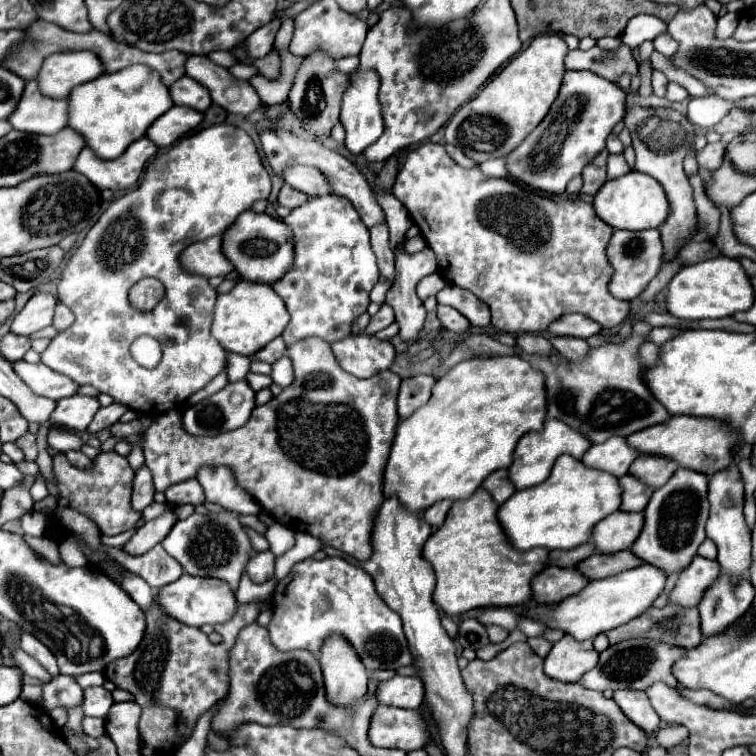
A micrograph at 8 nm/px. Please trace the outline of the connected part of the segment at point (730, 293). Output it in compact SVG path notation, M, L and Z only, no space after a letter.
M717 256L703 260L693 266L681 268L673 280L667 284L667 310L681 320L705 320L705 318L725 318L739 310L747 310L755 300L755 290L749 282L737 258Z

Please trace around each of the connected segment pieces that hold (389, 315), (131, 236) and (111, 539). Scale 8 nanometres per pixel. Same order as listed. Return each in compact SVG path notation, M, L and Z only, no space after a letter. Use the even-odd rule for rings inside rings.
M383 304L383 306L381 306L381 310L379 310L375 316L371 316L369 328L367 328L363 334L375 334L375 332L379 332L379 330L387 328L393 320L395 320L395 312L391 310L391 306Z
M215 124L181 138L167 152L159 152L149 162L141 184L111 202L67 262L57 286L57 298L71 308L75 322L51 340L49 348L41 354L41 362L81 386L95 386L97 390L113 396L115 402L141 414L157 416L165 410L181 408L189 396L209 384L225 368L227 352L209 332L217 300L215 288L207 278L185 272L179 264L179 254L197 240L223 234L241 212L249 210L255 200L265 200L269 192L271 180L261 164L257 148L251 136L237 126ZM147 276L163 282L165 296L151 312L141 312L129 302L129 290L137 280ZM143 334L155 338L163 350L159 366L151 370L139 366L129 352L133 340Z
M129 530L129 532L123 532L123 534L117 534L117 536L101 536L101 542L105 544L105 546L111 546L111 548L123 548L127 542L129 542L129 538L135 534L135 530Z

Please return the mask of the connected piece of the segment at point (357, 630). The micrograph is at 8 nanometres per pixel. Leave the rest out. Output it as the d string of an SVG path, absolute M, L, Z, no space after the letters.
M307 558L299 564L293 566L289 576L285 576L275 592L273 592L273 620L269 622L267 630L271 634L271 642L279 650L295 650L295 648L305 648L313 654L319 654L319 648L323 640L337 632L349 640L349 644L357 650L361 656L363 664L367 670L397 670L403 666L409 666L413 662L411 650L407 646L403 628L401 628L401 618L393 610L387 608L387 604L379 598L375 592L373 580L369 574L365 574L359 566L349 564L343 558L325 558L325 560L313 560Z

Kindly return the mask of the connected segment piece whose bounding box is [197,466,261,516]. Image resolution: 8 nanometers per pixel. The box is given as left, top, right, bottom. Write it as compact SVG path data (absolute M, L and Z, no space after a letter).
M203 466L197 472L197 480L205 490L205 498L213 504L229 508L239 514L259 514L261 506L247 494L237 482L235 474L227 466Z

